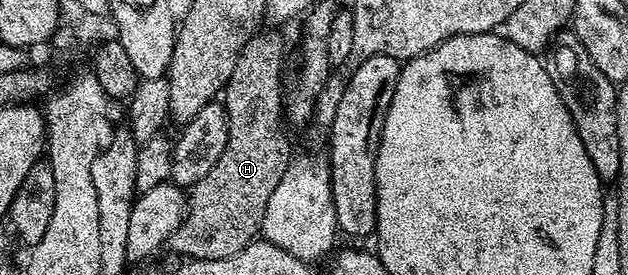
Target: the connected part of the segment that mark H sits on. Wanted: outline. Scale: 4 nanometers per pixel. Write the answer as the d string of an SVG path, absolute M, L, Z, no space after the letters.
M261 29L251 37L242 48L237 64L229 75L228 83L221 93L223 106L227 109L229 119L229 143L225 143L225 151L221 151L221 159L213 163L213 171L205 175L196 185L190 186L187 200L187 212L183 222L173 231L169 249L183 259L229 259L229 255L237 255L246 245L260 236L262 220L269 197L281 182L282 175L290 167L293 160L291 141L283 130L285 126L285 89L279 82L283 69L285 43L280 30Z

